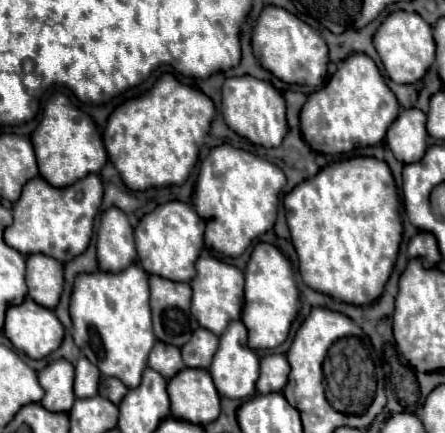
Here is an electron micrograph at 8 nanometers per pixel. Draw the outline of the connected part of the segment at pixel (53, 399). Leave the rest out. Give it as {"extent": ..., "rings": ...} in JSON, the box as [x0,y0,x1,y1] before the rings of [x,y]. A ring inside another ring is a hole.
{"extent":[39,359,75,413],"rings":[[[65,359],[53,361],[39,373],[39,383],[45,389],[45,397],[41,401],[47,411],[53,413],[67,413],[73,407],[75,393],[73,393],[73,365]]]}

